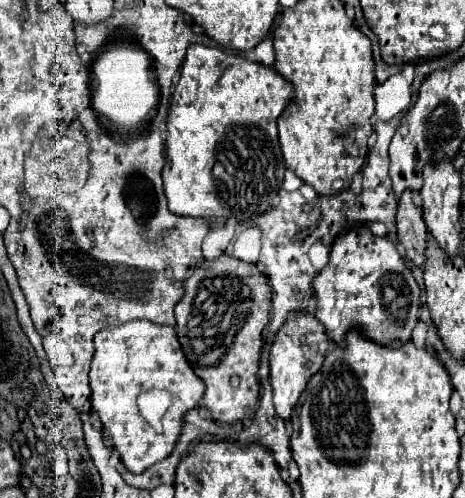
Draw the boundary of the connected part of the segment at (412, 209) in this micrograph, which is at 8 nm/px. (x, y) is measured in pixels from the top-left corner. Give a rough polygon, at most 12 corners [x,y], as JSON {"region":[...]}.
{"region":[[414,195],[398,201],[396,227],[406,259],[424,269],[428,229]]}

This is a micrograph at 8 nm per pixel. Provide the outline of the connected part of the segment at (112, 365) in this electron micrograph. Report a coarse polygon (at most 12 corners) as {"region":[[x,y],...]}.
{"region":[[174,327],[94,337],[92,409],[126,469],[174,451],[204,381]]}

